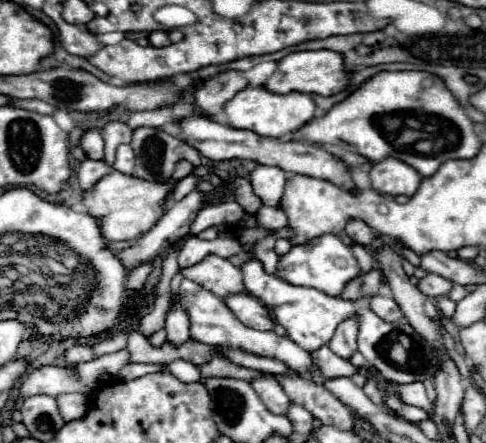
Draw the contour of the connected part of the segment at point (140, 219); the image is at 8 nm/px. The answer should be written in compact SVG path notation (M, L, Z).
M180 161L176 165L176 171L174 171L170 183L142 181L142 179L112 171L110 175L102 177L90 191L82 193L82 203L86 207L86 213L98 221L102 237L106 241L130 241L130 239L136 239L138 235L146 233L162 217L166 195L176 187L176 183L180 179L184 179L190 173L192 173L192 165L188 161Z

